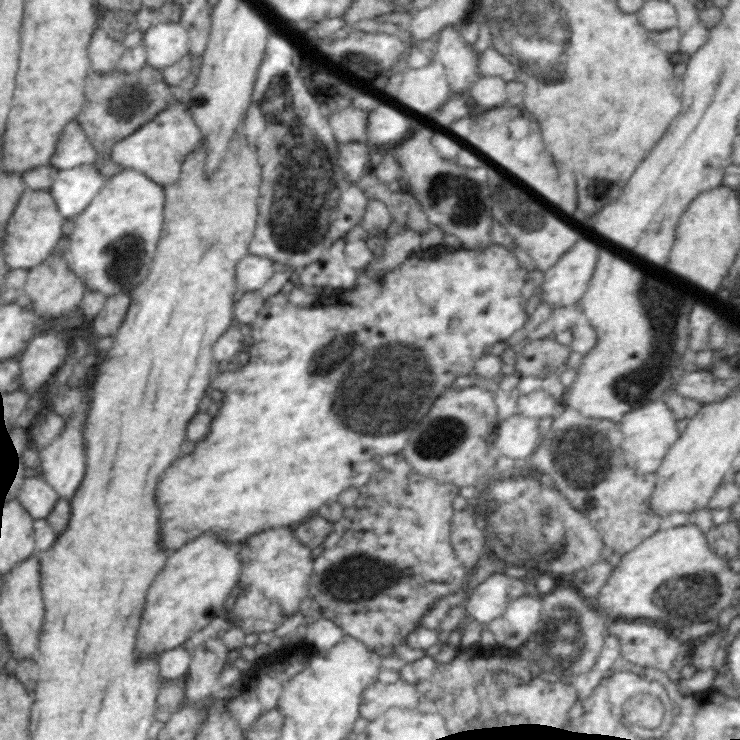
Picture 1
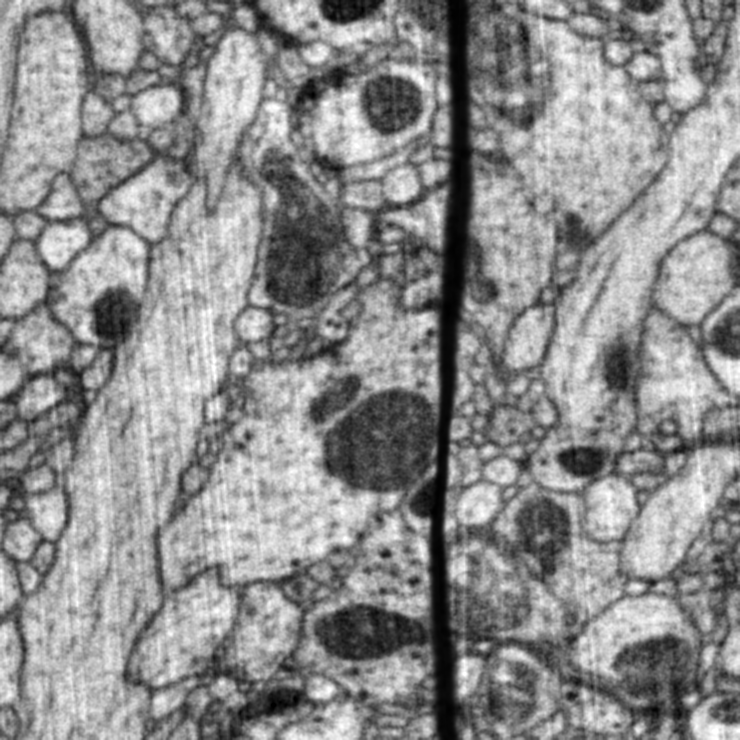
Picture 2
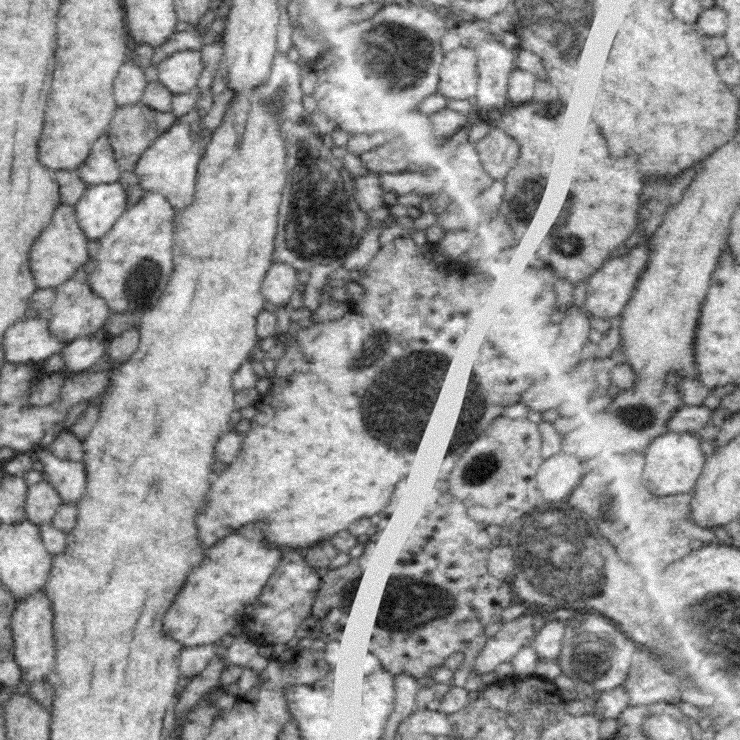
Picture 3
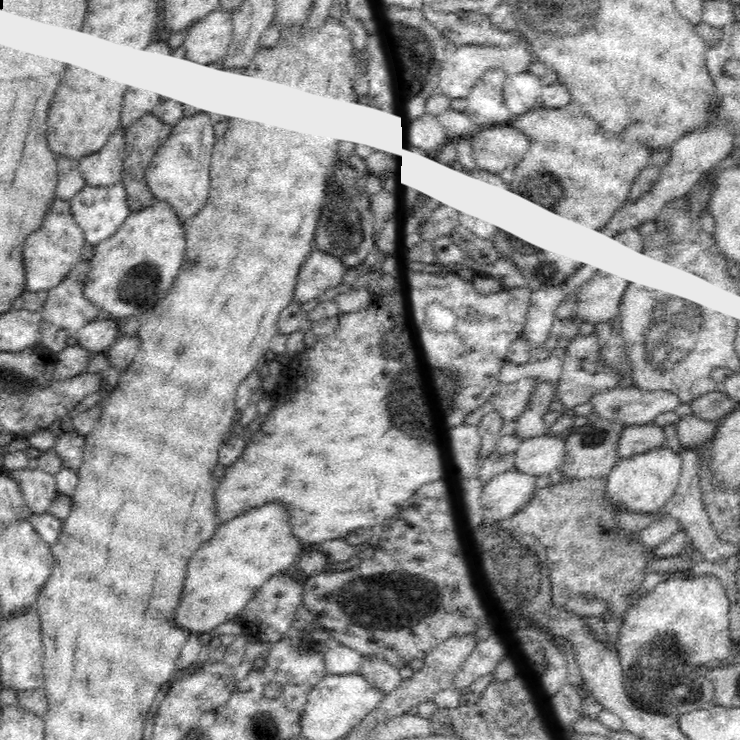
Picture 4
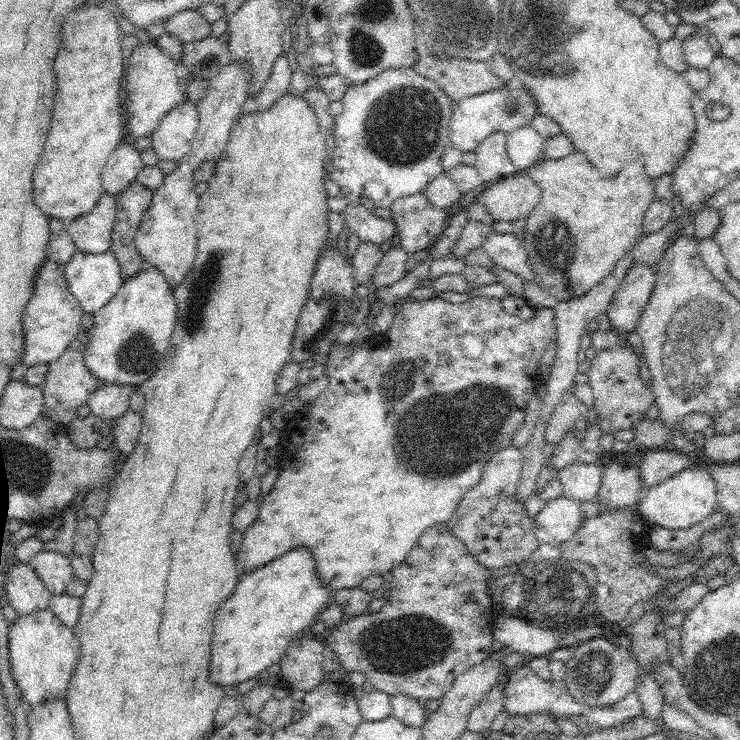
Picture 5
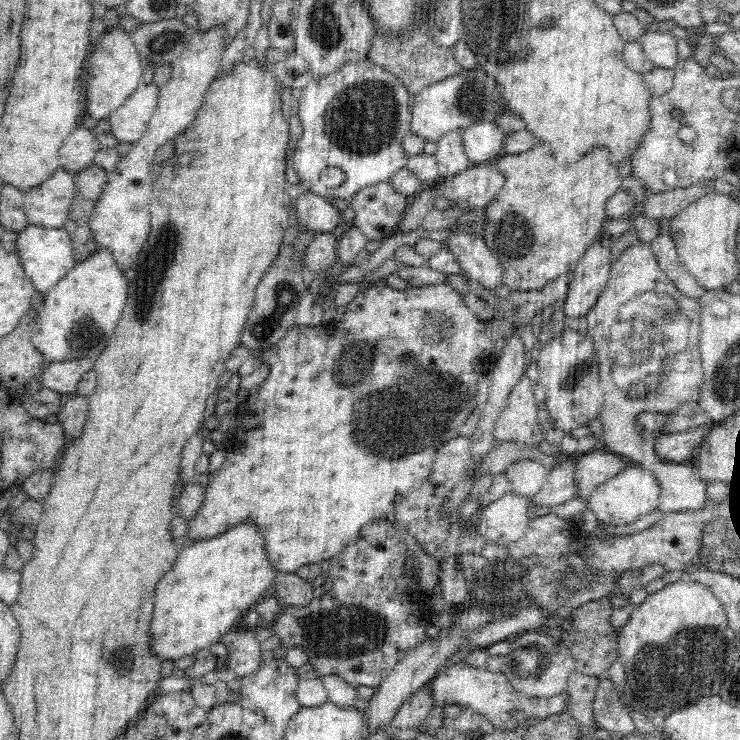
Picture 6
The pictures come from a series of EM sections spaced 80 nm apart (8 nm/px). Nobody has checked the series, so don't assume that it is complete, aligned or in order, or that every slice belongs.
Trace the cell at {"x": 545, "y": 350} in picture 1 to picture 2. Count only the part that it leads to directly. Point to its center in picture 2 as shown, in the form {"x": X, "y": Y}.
{"x": 508, "y": 423}

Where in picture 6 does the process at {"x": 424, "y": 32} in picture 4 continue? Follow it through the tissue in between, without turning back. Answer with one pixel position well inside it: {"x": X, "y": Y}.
{"x": 355, "y": 120}

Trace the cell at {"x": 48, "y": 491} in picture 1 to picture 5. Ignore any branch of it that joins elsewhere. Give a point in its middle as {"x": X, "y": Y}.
{"x": 54, "y": 570}

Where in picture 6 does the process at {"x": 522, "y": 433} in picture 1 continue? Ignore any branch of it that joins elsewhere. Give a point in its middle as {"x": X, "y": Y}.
{"x": 503, "y": 523}

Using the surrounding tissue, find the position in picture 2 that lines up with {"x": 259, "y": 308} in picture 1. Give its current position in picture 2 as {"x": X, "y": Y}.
{"x": 252, "y": 361}

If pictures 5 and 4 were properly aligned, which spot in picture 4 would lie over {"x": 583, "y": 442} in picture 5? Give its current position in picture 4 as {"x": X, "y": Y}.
{"x": 547, "y": 418}

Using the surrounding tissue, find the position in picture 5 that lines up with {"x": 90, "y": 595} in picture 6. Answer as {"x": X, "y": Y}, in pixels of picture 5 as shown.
{"x": 151, "y": 618}

